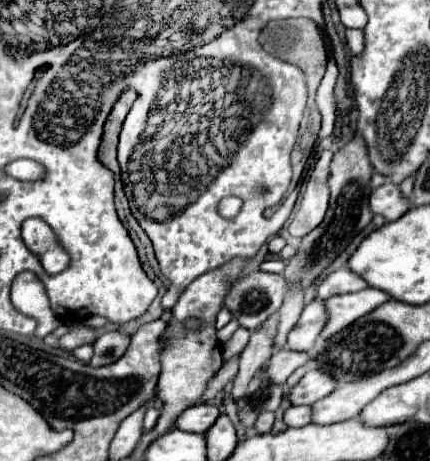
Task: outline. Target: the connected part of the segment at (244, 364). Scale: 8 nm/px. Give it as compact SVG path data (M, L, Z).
M274 315L268 321L264 321L250 335L248 345L244 347L244 351L240 355L240 371L238 371L238 375L234 379L234 387L232 387L234 399L244 397L252 375L264 365L264 361L270 359L272 343L274 343L274 337L276 337L276 327L278 327L278 317Z

